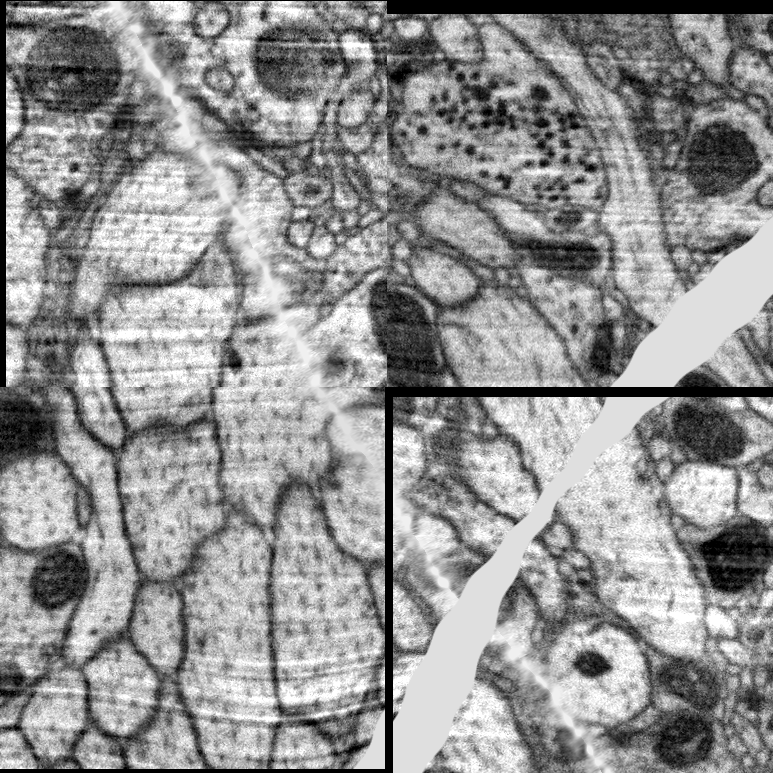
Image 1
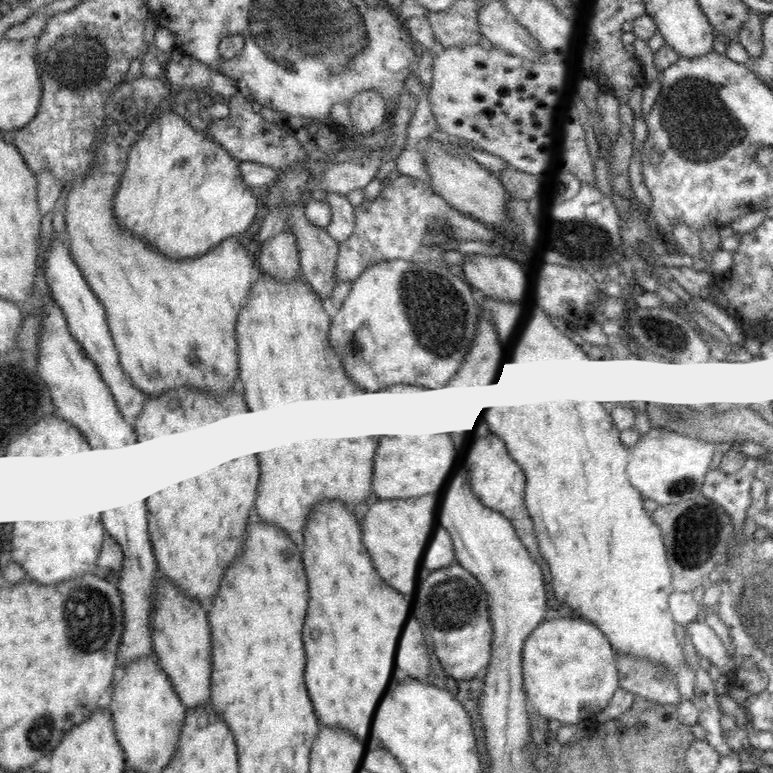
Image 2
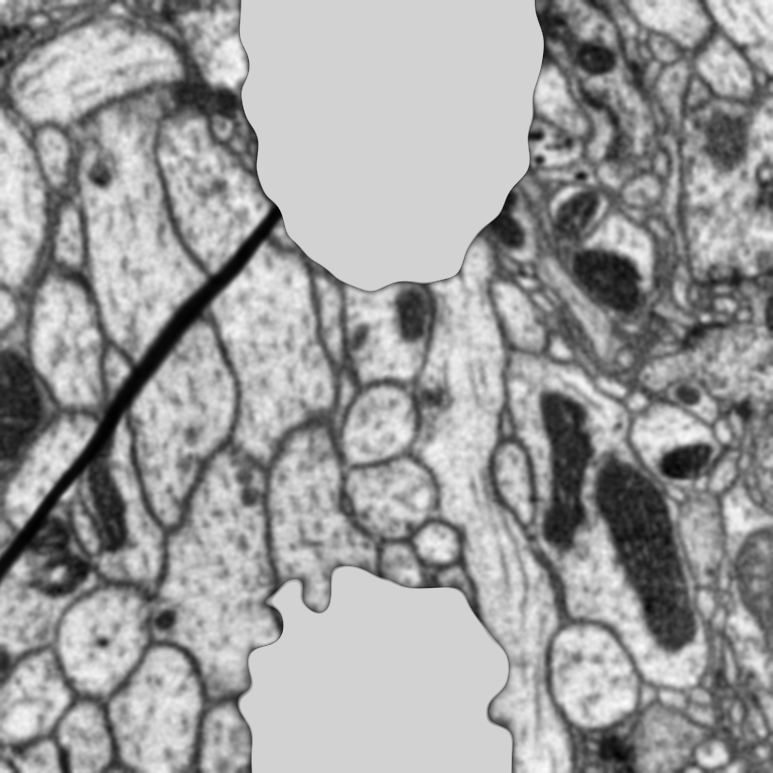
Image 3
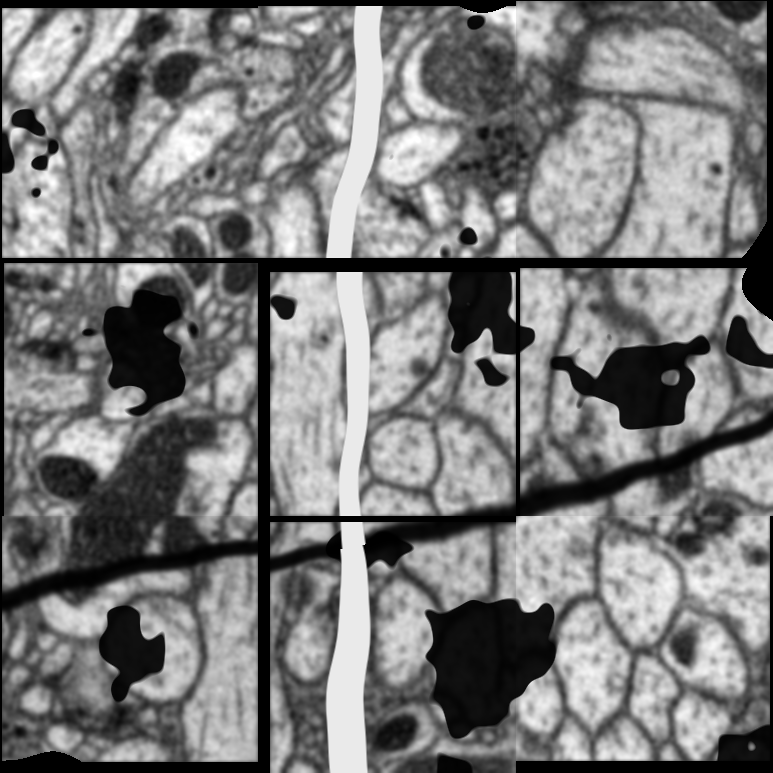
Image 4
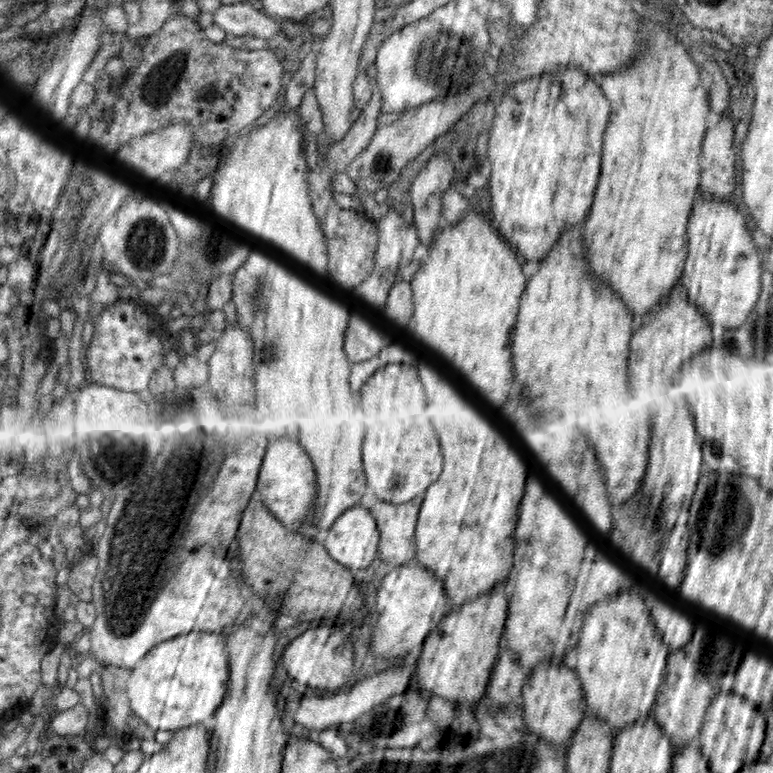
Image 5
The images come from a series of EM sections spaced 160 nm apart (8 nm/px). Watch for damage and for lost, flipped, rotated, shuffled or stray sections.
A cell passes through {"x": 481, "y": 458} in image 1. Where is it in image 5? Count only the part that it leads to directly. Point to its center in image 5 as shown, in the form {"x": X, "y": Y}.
{"x": 286, "y": 482}

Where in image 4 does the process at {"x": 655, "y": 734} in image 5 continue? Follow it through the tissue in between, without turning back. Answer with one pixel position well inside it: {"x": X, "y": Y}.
{"x": 620, "y": 753}

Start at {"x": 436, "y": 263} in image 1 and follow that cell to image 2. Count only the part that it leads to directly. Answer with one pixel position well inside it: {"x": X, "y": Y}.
{"x": 502, "y": 279}

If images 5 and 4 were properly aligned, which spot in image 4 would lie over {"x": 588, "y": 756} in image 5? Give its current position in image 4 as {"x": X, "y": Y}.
{"x": 573, "y": 726}

